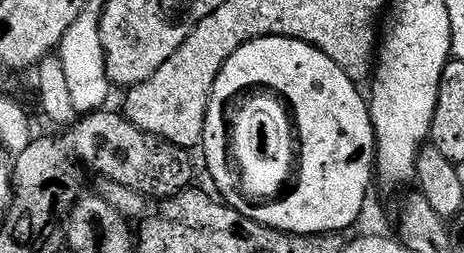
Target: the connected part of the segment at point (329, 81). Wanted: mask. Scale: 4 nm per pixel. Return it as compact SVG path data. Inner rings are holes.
M281 35L255 39L242 45L242 49L238 49L238 53L222 65L222 73L218 73L218 81L214 81L214 89L210 93L202 140L204 167L216 182L215 194L227 204L232 197L240 197L232 180L232 171L228 171L228 162L224 159L224 123L220 123L220 103L224 103L232 91L245 87L247 83L272 83L272 87L288 91L288 95L292 95L292 103L296 103L296 111L300 111L300 128L304 131L304 183L300 183L300 191L292 195L292 199L275 204L282 207L282 217L288 219L288 228L284 231L291 235L317 235L331 231L344 233L352 229L362 210L366 191L374 183L376 130L372 124L370 103L365 96L364 99L360 96L361 88L352 83L350 77L334 65L334 61L330 61L326 53L306 45L301 39L287 39Z

